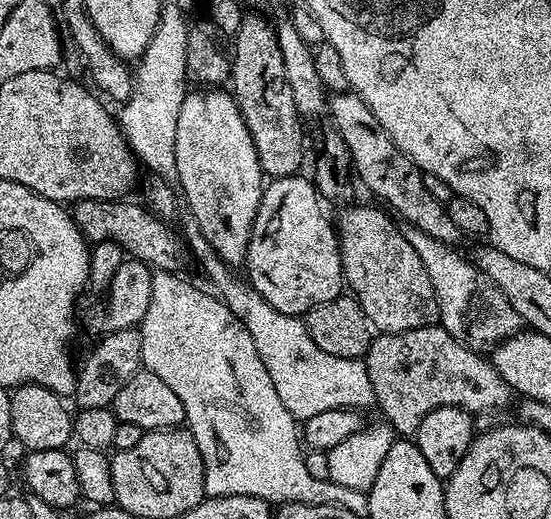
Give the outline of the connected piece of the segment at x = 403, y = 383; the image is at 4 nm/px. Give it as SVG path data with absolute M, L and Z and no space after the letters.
M440 323L374 335L363 359L371 378L375 408L401 438L416 437L419 422L439 406L455 406L478 414L503 407L511 397L511 389L493 364L482 353L472 352L451 338Z

